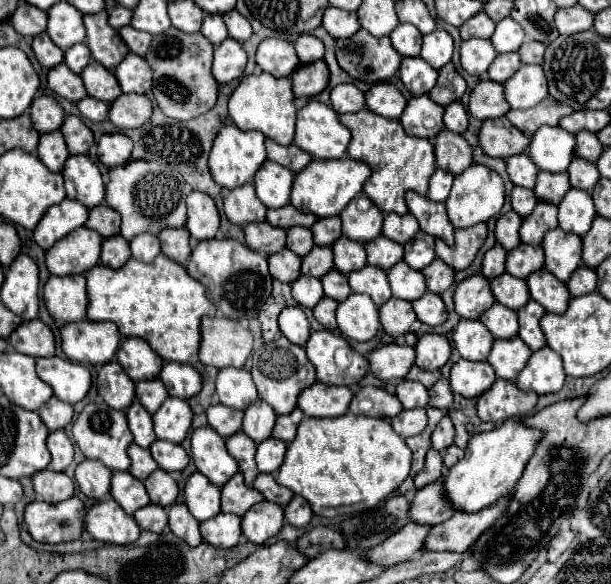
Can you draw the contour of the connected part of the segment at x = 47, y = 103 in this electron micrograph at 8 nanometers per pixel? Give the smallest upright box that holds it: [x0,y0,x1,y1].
[30,96,66,134]

